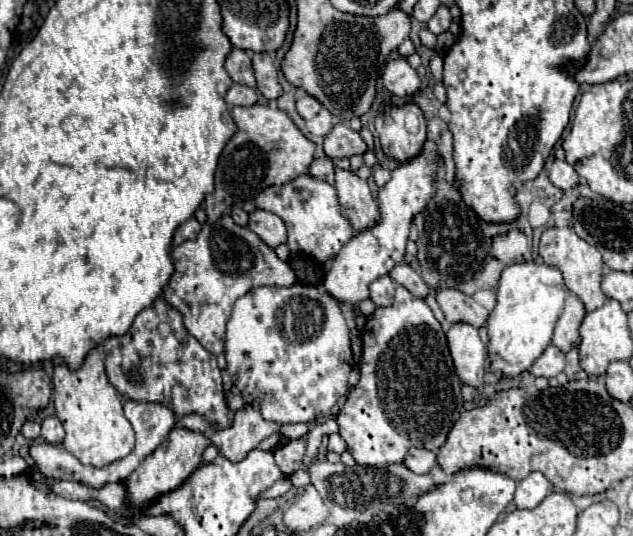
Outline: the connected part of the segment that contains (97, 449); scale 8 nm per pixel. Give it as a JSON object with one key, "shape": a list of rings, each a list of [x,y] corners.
{"shape":[[[96,347],[86,355],[80,369],[72,371],[64,363],[54,367],[54,409],[64,425],[64,449],[76,455],[84,465],[106,467],[116,459],[126,457],[134,449],[134,429],[124,417],[122,399],[104,371],[104,347]]]}

